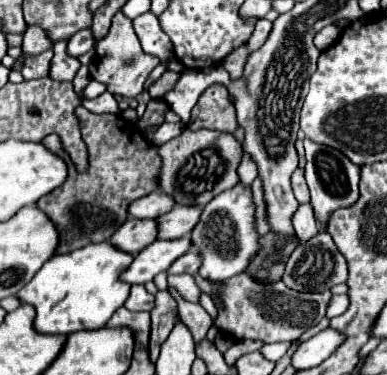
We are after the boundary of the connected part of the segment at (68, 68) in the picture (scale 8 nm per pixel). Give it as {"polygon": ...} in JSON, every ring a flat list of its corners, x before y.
{"polygon":[[61,39,59,43,53,45,53,61,51,61,51,73,49,77,51,79,57,79,57,81,71,81,77,73,77,69,81,67,79,59,67,55,67,39]]}

